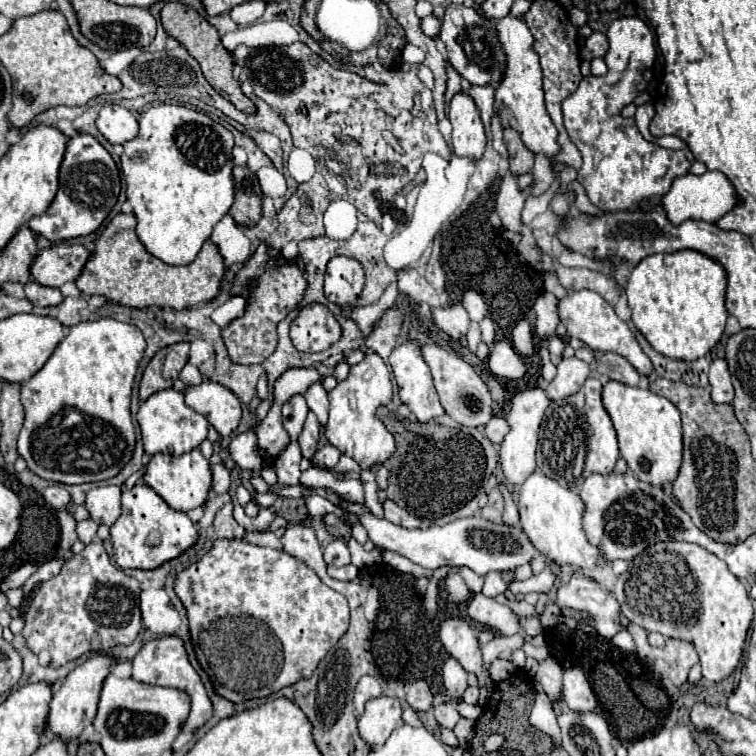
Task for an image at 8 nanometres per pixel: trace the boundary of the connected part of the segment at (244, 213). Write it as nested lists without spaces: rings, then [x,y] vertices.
[[[234,167],[234,205],[230,215],[242,227],[254,227],[262,213],[262,189],[258,177],[248,167]]]

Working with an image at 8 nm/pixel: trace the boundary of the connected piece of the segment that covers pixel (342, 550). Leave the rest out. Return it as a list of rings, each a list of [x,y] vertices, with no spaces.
[[[334,539],[326,549],[324,549],[324,561],[328,565],[336,565],[336,567],[342,567],[342,565],[348,565],[350,563],[350,553],[348,553],[348,547],[342,539]]]

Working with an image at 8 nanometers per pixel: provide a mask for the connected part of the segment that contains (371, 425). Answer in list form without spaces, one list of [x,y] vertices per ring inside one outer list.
[[[370,353],[350,369],[350,375],[340,381],[330,393],[330,419],[326,423],[328,441],[338,447],[342,453],[352,457],[362,470],[370,469],[375,463],[383,464],[394,453],[394,437],[376,417],[380,405],[390,403],[392,399],[392,381],[384,361]]]

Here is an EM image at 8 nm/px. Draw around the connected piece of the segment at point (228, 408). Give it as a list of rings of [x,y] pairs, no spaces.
[[[204,379],[198,385],[188,385],[184,399],[188,407],[204,415],[206,421],[224,437],[230,435],[240,423],[242,409],[238,397],[216,381]]]

